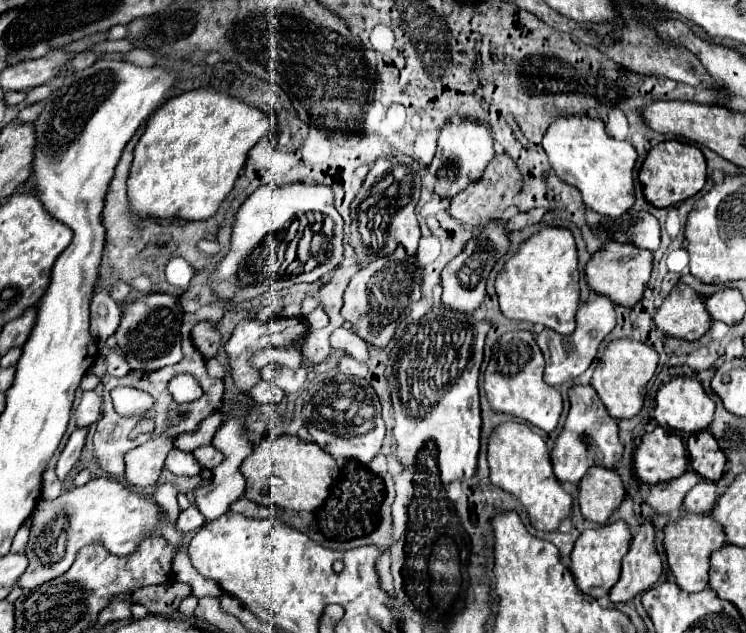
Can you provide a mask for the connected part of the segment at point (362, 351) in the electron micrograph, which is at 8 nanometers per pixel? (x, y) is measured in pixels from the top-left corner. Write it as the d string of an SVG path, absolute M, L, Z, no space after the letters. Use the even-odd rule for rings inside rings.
M336 329L330 336L330 344L334 349L340 349L344 351L346 355L362 361L362 363L368 363L370 355L368 355L368 349L372 349L372 345L368 345L364 339L360 339L358 335L354 335L354 331L348 331L348 329Z

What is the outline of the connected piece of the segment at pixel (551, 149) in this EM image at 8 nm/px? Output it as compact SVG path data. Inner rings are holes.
M586 113L560 117L548 127L542 139L542 147L554 173L566 183L578 187L588 209L614 219L630 211L636 199L632 185L636 149L628 141L610 137L602 119L592 119Z

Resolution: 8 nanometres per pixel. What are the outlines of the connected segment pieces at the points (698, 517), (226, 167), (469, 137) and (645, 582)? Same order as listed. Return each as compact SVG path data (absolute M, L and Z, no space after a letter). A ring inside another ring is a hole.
M684 513L684 517L664 527L664 547L670 571L674 573L676 583L688 593L696 593L708 587L710 555L722 545L726 545L724 527L712 517L712 513Z
M194 89L168 99L168 103L148 119L146 131L134 147L134 161L128 179L132 213L138 217L176 217L186 221L210 219L216 215L224 197L234 189L250 149L272 129L272 125L272 117L264 111L216 89Z
M460 115L454 117L450 123L442 127L440 139L438 139L438 151L428 165L428 171L436 177L434 193L440 197L454 197L458 191L468 187L474 179L478 179L484 171L484 167L494 157L494 137L488 127L488 123L482 121L470 121L462 119Z
M646 519L640 525L640 531L634 535L632 543L630 543L630 551L626 553L626 557L622 559L622 575L620 581L612 587L610 591L610 601L612 603L620 603L620 601L632 601L634 595L650 589L662 575L662 561L664 561L664 553L660 553L656 549L656 531L654 531L654 523L652 519Z

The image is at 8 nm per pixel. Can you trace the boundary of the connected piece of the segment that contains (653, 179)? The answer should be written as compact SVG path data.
M662 141L648 151L646 161L638 173L638 179L644 185L644 195L648 203L652 203L654 207L670 207L670 205L690 199L704 187L706 157L694 145L680 143L680 141Z

